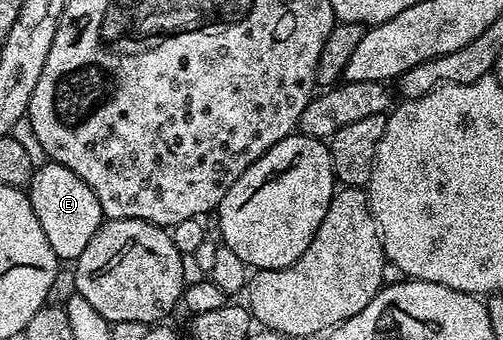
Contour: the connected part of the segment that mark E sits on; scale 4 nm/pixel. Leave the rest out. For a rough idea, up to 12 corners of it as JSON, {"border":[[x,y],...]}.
{"border":[[49,160],[28,195],[58,260],[103,221],[93,189]]}

